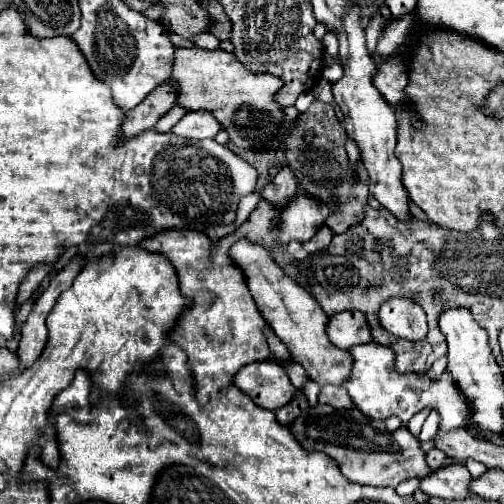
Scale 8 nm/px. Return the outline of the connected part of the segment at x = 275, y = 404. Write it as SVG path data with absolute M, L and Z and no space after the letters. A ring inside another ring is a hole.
M253 362L235 374L235 386L243 390L257 406L265 410L277 410L287 406L297 394L287 372L275 362Z

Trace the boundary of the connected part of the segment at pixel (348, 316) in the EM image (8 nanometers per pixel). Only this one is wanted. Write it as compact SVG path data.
M347 310L331 316L327 334L329 334L329 340L343 350L349 350L351 346L367 344L373 340L371 326L367 326L365 316L359 314L357 310Z

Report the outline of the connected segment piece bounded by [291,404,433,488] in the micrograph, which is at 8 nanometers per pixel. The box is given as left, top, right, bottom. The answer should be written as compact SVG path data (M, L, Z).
M327 404L307 408L291 426L291 432L307 450L321 450L339 462L345 478L357 484L395 488L409 478L425 478L433 474L421 450L421 442L407 430L389 432L381 420L371 420L359 410L337 410Z

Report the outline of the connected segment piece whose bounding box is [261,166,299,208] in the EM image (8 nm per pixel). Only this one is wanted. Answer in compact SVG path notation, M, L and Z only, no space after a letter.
M285 166L269 180L269 184L263 188L261 196L267 202L271 202L275 208L281 208L297 192L299 192L299 182L295 182L295 174L291 174L291 170Z

